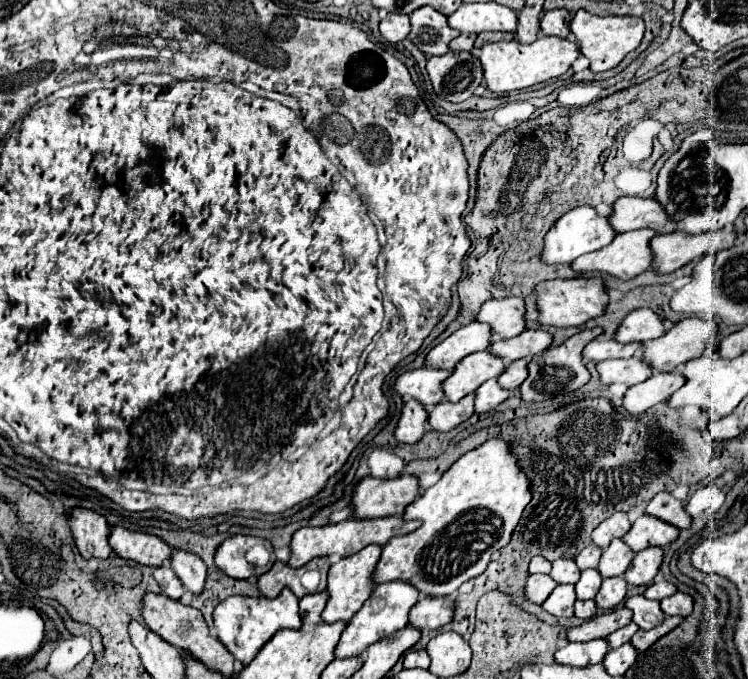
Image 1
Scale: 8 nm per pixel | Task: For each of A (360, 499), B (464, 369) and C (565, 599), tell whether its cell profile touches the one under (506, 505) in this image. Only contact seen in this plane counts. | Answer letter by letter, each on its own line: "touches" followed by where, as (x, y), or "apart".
A: touches (408, 506)
B: apart
C: apart

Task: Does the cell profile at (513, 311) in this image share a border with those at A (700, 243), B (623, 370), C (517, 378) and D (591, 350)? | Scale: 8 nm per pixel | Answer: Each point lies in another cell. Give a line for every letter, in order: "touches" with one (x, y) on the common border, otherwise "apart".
A: apart
B: apart
C: apart
D: apart

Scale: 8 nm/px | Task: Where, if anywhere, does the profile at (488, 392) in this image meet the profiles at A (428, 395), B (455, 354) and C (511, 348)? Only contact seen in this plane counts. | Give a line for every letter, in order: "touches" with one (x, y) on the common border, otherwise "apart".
A: apart
B: apart
C: apart

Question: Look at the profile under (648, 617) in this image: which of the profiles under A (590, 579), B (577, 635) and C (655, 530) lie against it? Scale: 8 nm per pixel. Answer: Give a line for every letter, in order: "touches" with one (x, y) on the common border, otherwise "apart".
A: apart
B: touches (631, 611)
C: apart

